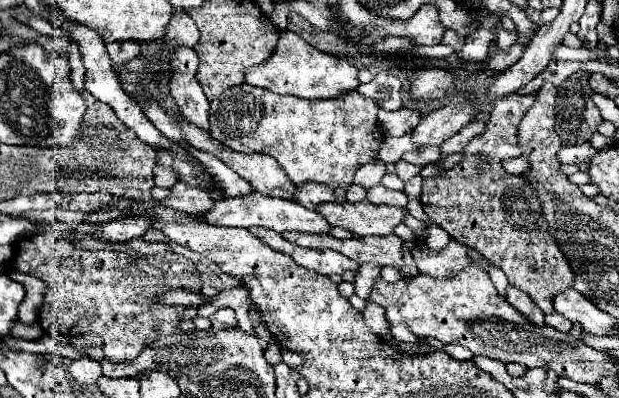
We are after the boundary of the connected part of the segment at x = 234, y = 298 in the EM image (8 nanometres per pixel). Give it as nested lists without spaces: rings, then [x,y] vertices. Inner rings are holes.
[[[244,287],[233,288],[220,292],[211,303],[198,309],[198,316],[209,318],[215,314],[222,306],[226,306],[234,310],[238,320],[239,327],[248,334],[255,334],[253,325],[249,317],[249,306],[252,302],[250,294]]]

